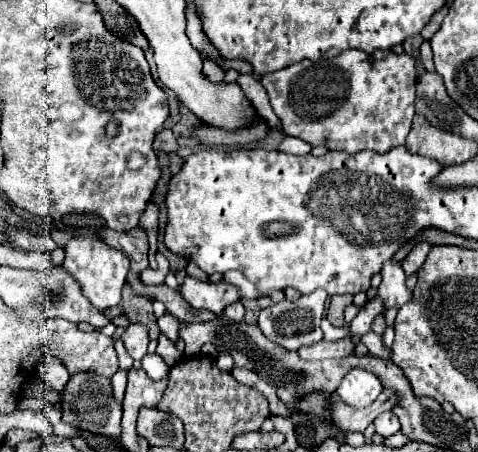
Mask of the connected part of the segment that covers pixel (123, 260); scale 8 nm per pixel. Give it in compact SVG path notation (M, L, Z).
M70 239L64 245L64 251L64 269L78 281L82 295L98 309L116 307L120 303L120 283L124 283L129 271L129 258L116 249L102 245L98 239Z

